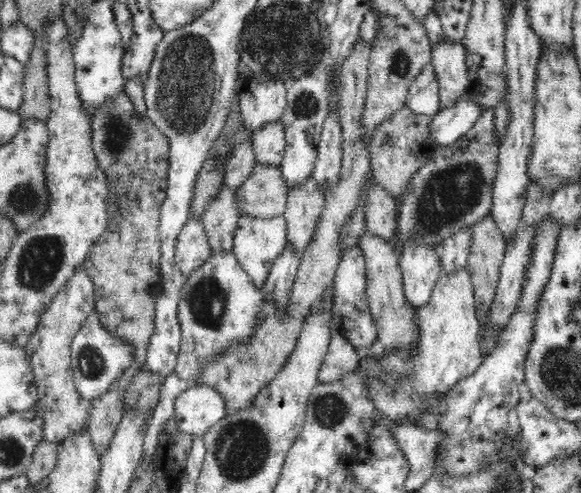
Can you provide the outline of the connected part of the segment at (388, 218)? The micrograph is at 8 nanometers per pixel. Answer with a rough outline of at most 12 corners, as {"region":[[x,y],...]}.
{"region":[[371,182],[364,218],[369,232],[395,239],[399,202]]}

